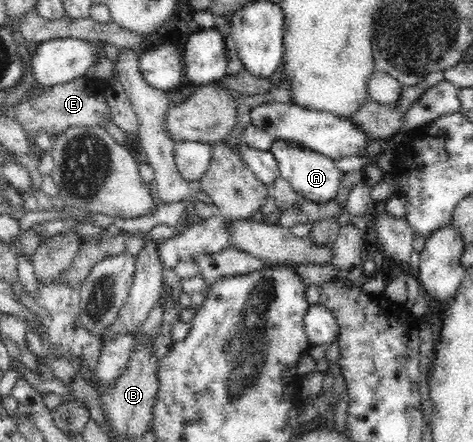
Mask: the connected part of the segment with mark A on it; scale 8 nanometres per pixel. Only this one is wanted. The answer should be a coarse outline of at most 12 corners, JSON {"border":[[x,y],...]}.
{"border":[[296,141],[270,153],[301,197],[334,199],[343,175],[331,157]]}

